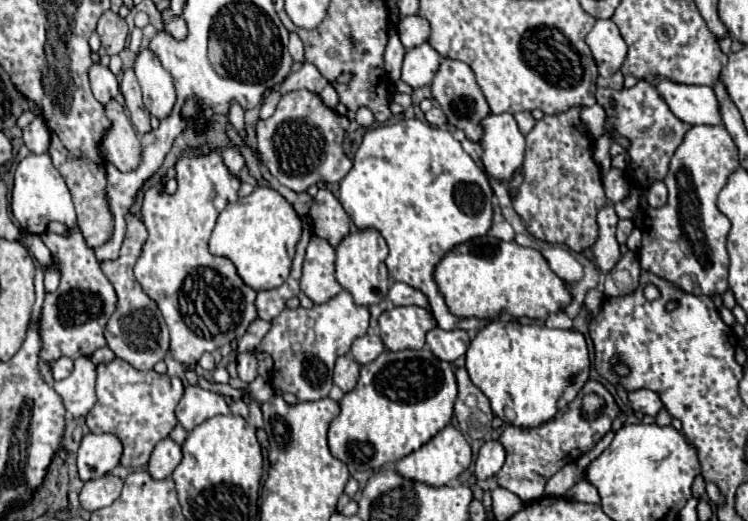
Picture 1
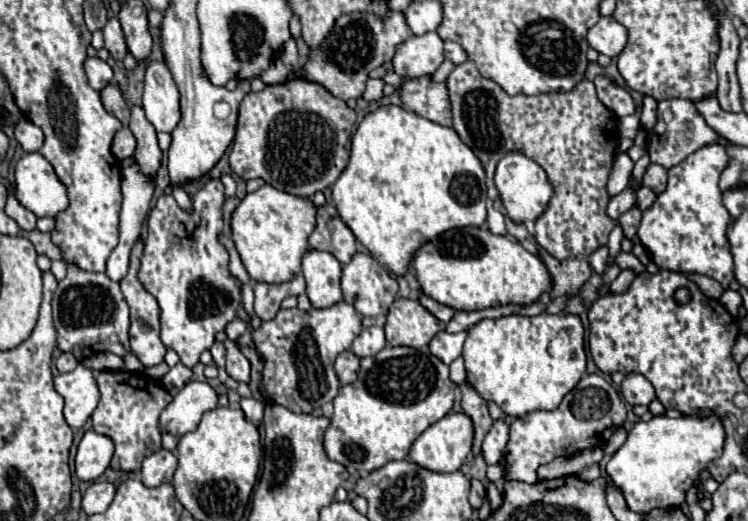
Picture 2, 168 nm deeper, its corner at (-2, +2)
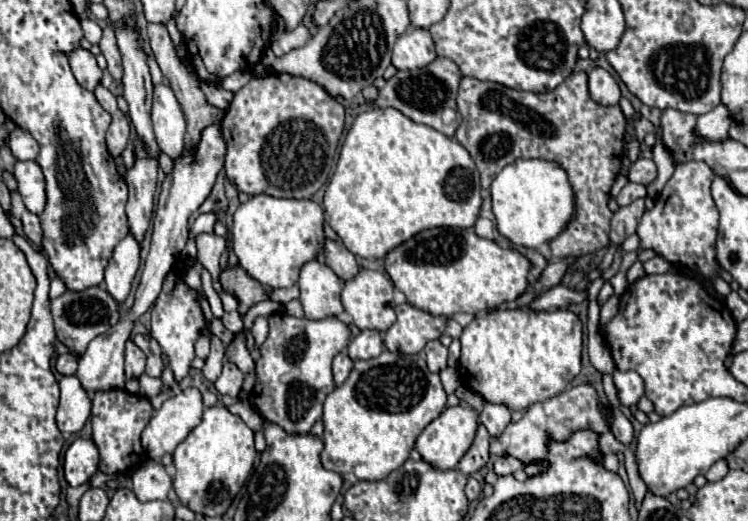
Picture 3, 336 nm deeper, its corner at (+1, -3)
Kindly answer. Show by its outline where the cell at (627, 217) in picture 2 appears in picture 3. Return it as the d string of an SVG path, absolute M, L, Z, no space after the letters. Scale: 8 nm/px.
M644 198L634 200L632 204L620 208L614 216L612 216L612 232L610 232L610 240L614 244L622 244L628 236L632 236L636 232L636 226L640 222L644 214Z

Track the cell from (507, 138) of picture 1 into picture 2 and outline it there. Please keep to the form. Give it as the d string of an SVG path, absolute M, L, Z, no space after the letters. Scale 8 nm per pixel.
M509 151L499 163L497 163L497 171L495 171L495 185L499 189L501 201L509 213L509 217L517 223L525 223L525 221L535 221L545 205L549 203L549 197L553 193L553 187L549 185L547 173L527 155L523 155L521 151Z

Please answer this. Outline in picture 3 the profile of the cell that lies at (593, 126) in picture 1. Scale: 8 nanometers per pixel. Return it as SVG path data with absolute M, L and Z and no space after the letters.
M594 68L592 72L588 72L588 88L592 100L602 106L612 106L620 100L620 88L610 72L606 72L604 68Z

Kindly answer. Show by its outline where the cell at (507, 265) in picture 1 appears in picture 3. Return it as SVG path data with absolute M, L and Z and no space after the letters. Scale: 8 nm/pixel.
M430 228L430 230L418 232L410 240L392 248L384 258L384 268L392 284L406 296L406 300L414 308L426 310L432 316L454 316L458 312L476 314L476 312L492 310L502 302L516 300L528 288L526 276L530 270L530 262L514 250L500 248L494 240L476 236L474 230Z

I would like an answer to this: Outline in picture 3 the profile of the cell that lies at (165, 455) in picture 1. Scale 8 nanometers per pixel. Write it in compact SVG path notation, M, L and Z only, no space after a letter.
M150 460L146 466L136 470L132 476L132 484L132 490L140 502L166 500L166 494L172 488L172 480L166 474L166 468L156 460Z

